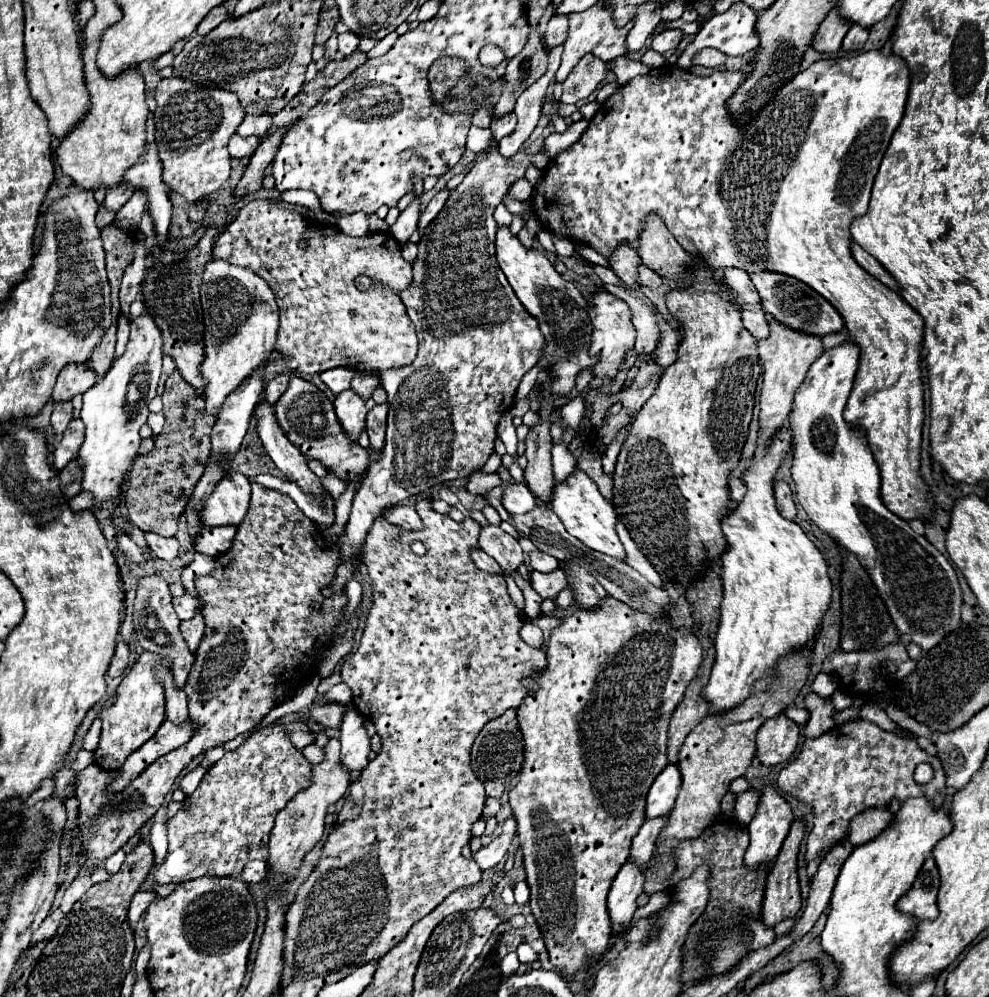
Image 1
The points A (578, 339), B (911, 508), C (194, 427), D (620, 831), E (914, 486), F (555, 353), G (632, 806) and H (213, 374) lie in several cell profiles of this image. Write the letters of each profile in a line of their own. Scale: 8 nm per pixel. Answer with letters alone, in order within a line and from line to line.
A F
B E
C
D G
H

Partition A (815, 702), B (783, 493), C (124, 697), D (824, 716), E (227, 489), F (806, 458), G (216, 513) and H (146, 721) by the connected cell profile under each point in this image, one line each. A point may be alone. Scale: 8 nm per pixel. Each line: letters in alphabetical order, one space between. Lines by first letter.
A D
B
C H
E G
F

